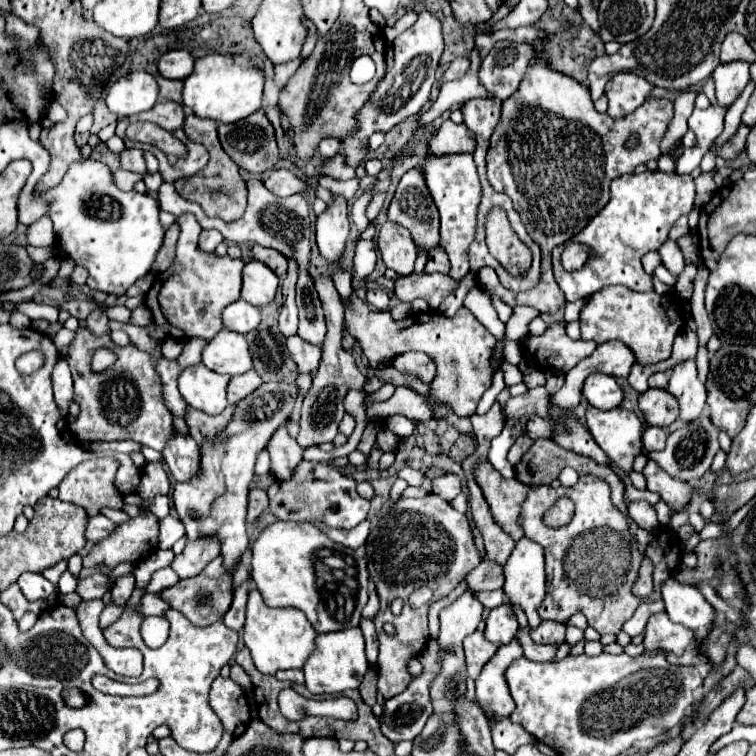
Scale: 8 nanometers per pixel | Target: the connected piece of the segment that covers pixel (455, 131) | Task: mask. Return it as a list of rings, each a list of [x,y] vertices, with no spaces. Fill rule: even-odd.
[[[452,120],[442,122],[438,134],[430,140],[430,148],[436,156],[444,154],[472,154],[476,148],[476,136],[464,124],[454,124]]]

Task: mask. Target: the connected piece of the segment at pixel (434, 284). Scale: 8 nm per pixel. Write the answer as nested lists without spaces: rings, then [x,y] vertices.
[[[414,272],[408,276],[396,278],[394,294],[398,300],[412,302],[416,298],[422,298],[428,302],[432,310],[438,310],[442,300],[452,294],[452,290],[458,286],[456,280],[452,280],[448,274],[426,274],[426,272]]]

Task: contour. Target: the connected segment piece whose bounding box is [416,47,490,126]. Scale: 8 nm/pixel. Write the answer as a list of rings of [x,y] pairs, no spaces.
[[[474,47],[470,53],[470,70],[466,76],[462,76],[460,80],[454,82],[444,82],[444,86],[440,88],[440,96],[438,100],[430,106],[430,110],[426,110],[424,114],[420,114],[420,118],[416,120],[418,126],[426,126],[430,124],[434,118],[438,118],[444,110],[456,106],[456,104],[464,104],[470,98],[490,98],[488,90],[484,90],[484,86],[480,86],[478,80],[478,69],[480,67],[480,54],[478,49]]]

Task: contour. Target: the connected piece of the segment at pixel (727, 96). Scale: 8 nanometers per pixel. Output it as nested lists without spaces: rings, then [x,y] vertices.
[[[730,62],[730,64],[720,64],[712,78],[716,84],[716,100],[720,106],[730,108],[734,100],[742,94],[746,84],[750,82],[750,64],[748,62]]]

